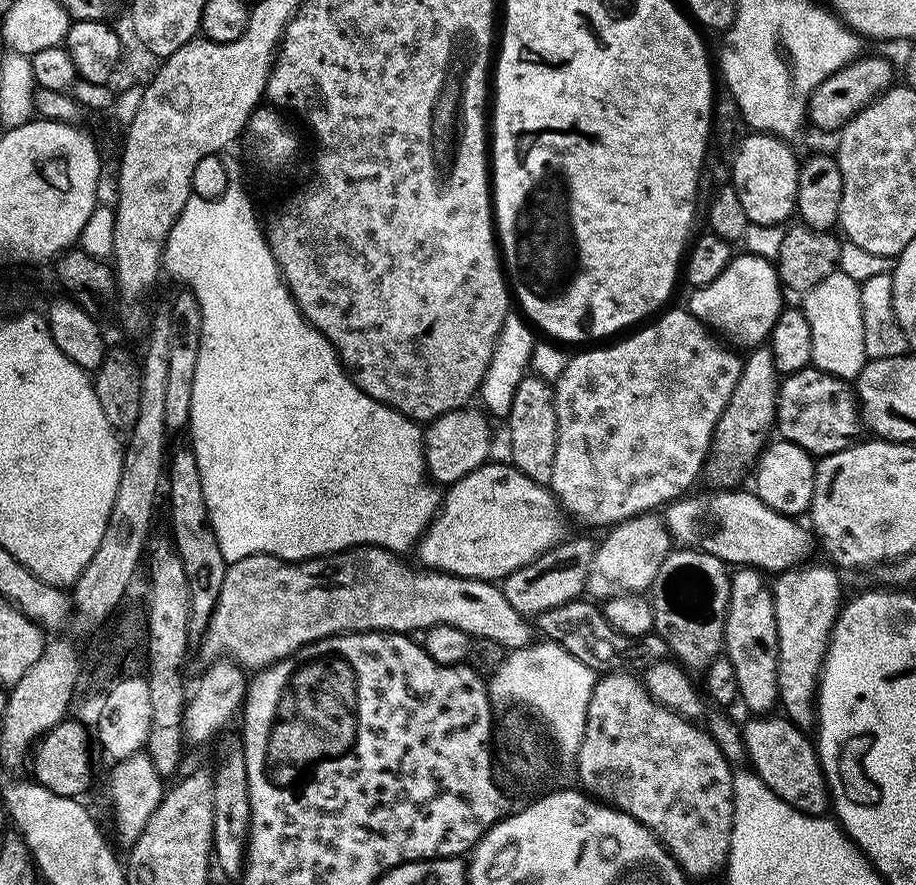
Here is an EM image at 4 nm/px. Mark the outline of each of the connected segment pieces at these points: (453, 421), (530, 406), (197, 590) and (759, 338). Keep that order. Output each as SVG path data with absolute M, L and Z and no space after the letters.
M472 406L457 408L454 412L443 412L437 420L431 421L423 429L426 472L437 485L455 484L475 468L483 466L489 459L488 451L492 448L492 428L488 425L489 417L483 411L480 412L475 412Z
M527 374L514 391L513 405L510 406L508 440L512 443L511 463L534 482L545 486L551 485L554 470L554 450L558 442L558 418L554 410L554 388L540 376Z
M184 446L166 460L166 492L172 506L171 543L180 556L182 570L186 570L186 582L190 590L190 624L193 629L203 630L208 626L212 611L216 608L218 594L222 590L228 561L222 558L222 550L216 541L212 524L208 521L206 498L202 494L202 478L198 474L198 462L191 447Z
M739 253L735 255L729 260L726 269L718 274L718 278L714 282L705 284L703 288L695 288L690 292L691 296L688 304L686 303L687 311L692 316L698 317L700 321L711 329L726 332L740 345L746 346L745 348L759 347L771 335L774 322L777 321L784 309L784 302L782 302L784 288L775 263L771 259L768 260L758 254L740 255Z

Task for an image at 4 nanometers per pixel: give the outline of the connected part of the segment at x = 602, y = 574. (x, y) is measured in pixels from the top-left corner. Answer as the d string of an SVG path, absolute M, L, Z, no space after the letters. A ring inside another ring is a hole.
M641 514L621 520L609 532L612 533L604 541L595 545L587 595L593 601L603 602L613 596L647 593L656 580L662 562L673 551L674 539L671 531L659 515Z

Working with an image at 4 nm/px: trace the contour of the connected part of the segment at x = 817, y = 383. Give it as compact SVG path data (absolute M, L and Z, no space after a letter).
M809 366L800 372L787 373L780 381L776 397L775 431L779 439L802 446L813 457L829 456L857 443L856 436L862 432L860 409L854 399L849 381L840 380L821 368Z

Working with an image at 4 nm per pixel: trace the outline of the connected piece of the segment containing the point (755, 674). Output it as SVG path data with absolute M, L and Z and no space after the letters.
M740 566L731 573L732 593L728 603L728 617L724 627L724 652L729 662L733 664L734 674L739 688L739 699L752 714L768 714L778 704L781 695L782 681L778 678L778 662L780 661L780 639L776 629L776 602L769 581L764 581L765 573L755 566Z

